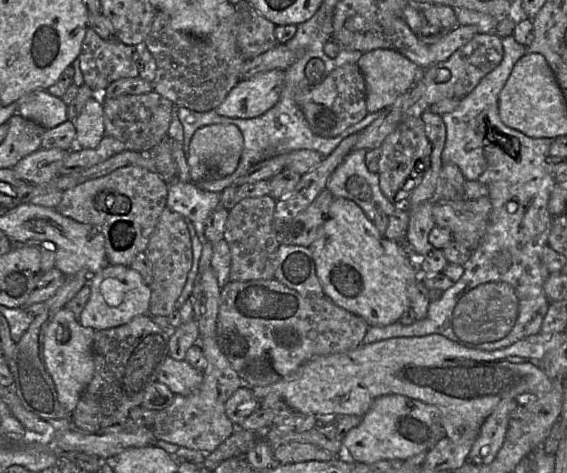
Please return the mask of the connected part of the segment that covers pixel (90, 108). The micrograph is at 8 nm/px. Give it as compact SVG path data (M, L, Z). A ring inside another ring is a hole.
M95 94L88 99L79 116L74 120L75 148L92 149L105 136L102 98Z

